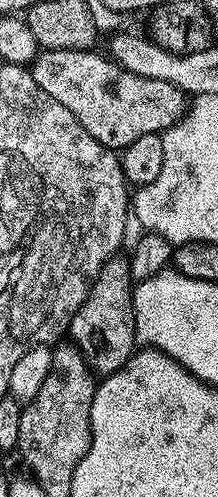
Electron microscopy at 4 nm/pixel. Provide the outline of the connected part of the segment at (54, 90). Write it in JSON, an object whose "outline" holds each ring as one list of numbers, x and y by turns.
{"outline":[[45,50,29,68,37,86,41,86,45,94,57,98,57,102,61,102,61,106,65,106,65,110,69,110,69,114,73,114,73,118,77,118,77,122,81,122,81,126,85,126,85,130,97,138,97,142,112,150,122,150,137,142,137,138,143,134,162,134,183,119,189,108,189,100,177,86,157,81,156,78,139,77,106,55,98,56,97,53,95,50]]}

